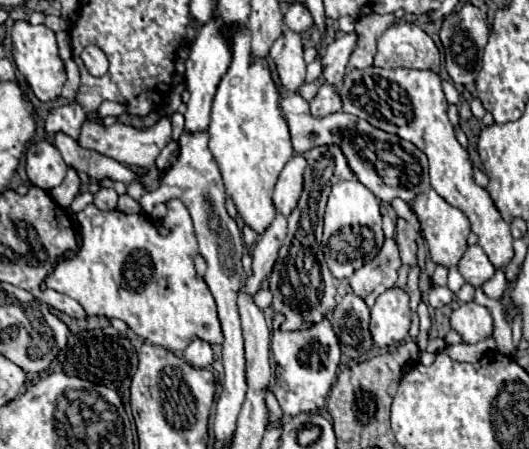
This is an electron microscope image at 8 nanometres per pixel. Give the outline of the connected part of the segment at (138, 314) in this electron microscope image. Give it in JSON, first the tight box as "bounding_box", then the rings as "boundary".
{"bounding_box":[45,201,223,353],"boundary":[[[181,201],[167,203],[167,215],[161,221],[161,225],[169,229],[167,235],[159,235],[153,221],[141,213],[127,215],[117,209],[101,211],[95,205],[87,205],[81,213],[77,213],[77,221],[81,225],[81,245],[73,255],[61,257],[57,261],[55,269],[45,279],[47,287],[77,299],[87,315],[123,319],[129,329],[133,329],[139,337],[169,351],[183,353],[185,347],[197,337],[209,341],[211,345],[221,345],[223,335],[215,309],[215,299],[211,297],[207,283],[195,271],[193,259],[197,255],[197,241],[191,217],[187,209],[183,209]]]}

